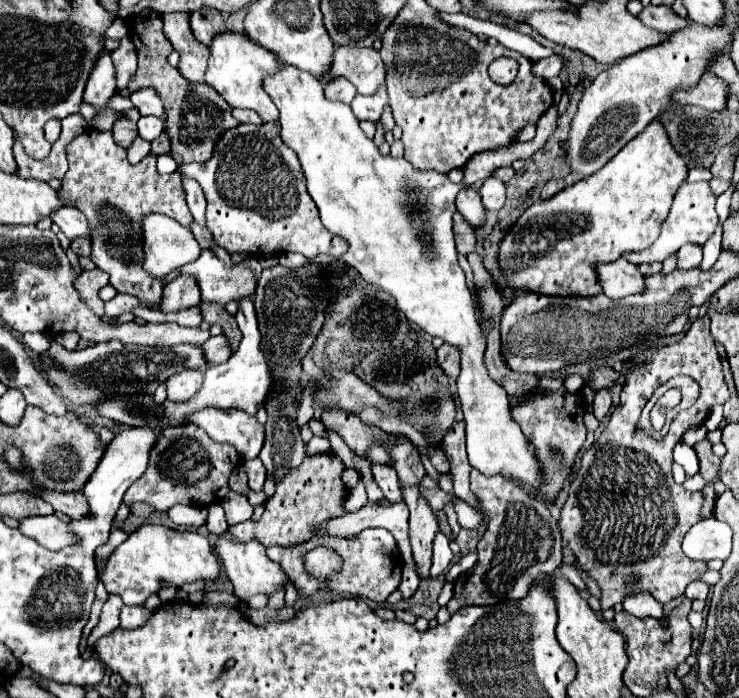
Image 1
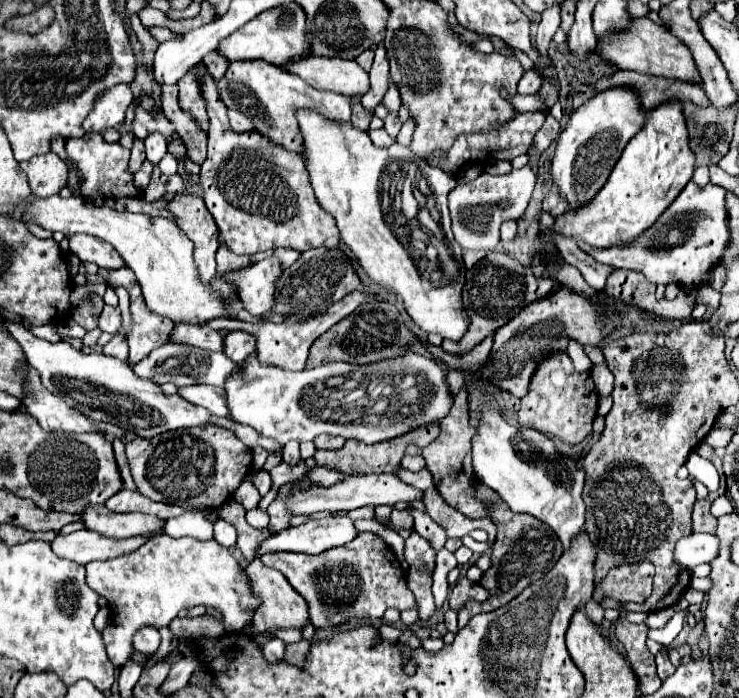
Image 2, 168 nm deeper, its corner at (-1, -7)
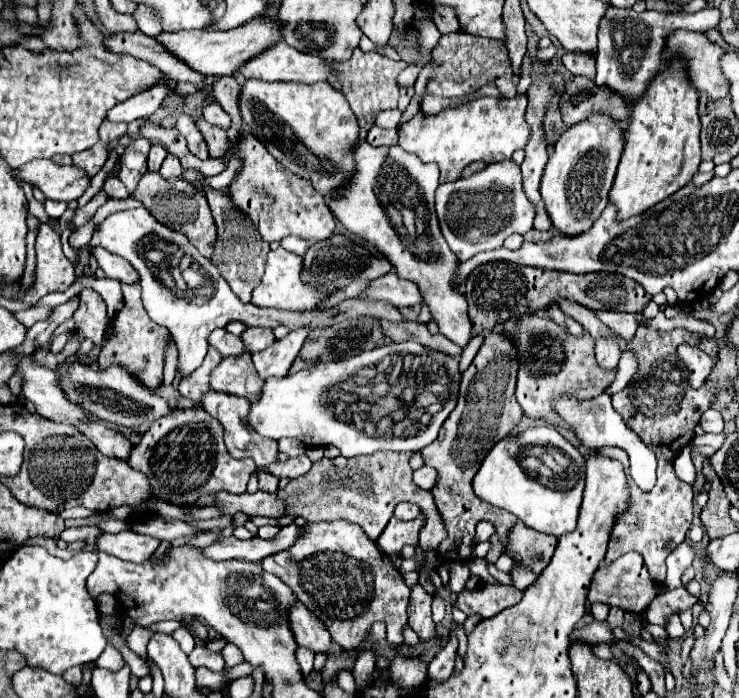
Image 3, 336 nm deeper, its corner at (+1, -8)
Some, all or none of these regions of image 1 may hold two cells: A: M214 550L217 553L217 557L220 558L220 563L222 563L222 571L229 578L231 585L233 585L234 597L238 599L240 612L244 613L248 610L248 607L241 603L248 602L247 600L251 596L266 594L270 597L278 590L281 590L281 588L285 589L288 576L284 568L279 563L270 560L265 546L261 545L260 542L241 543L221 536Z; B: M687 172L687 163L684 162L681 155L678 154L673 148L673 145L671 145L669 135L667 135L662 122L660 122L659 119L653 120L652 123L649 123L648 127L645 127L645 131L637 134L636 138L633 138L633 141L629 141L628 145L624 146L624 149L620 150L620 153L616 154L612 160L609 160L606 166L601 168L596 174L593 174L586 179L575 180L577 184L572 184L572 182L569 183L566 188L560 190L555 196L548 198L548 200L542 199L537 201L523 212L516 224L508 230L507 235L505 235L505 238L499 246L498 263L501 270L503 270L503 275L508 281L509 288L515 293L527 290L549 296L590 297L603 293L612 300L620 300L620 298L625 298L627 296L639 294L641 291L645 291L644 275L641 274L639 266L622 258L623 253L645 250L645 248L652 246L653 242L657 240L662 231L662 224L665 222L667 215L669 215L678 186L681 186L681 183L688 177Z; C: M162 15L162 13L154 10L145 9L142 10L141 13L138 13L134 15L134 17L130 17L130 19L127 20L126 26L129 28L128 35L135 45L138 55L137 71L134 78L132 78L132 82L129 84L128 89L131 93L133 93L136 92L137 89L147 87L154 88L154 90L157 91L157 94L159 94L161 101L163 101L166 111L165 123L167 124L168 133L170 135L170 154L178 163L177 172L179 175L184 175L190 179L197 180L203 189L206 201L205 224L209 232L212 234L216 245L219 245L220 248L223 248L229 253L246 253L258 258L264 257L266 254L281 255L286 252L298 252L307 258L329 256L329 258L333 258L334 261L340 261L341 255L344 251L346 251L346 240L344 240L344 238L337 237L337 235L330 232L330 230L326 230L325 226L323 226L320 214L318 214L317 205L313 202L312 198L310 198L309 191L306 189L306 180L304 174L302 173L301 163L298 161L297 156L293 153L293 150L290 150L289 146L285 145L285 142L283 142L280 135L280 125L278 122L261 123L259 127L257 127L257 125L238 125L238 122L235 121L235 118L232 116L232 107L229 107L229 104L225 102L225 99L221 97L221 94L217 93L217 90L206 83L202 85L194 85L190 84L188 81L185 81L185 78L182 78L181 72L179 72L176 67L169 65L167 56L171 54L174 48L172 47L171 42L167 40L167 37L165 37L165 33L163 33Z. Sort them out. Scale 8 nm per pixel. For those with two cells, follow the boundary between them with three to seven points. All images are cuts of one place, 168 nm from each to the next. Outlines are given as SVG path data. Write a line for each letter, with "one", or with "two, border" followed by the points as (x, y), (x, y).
A: one
B: two, border (621, 257), (611, 261), (597, 261), (593, 265), (596, 282), (602, 292)
C: two, border (238, 125), (225, 129), (217, 137), (212, 153), (206, 160), (178, 165)

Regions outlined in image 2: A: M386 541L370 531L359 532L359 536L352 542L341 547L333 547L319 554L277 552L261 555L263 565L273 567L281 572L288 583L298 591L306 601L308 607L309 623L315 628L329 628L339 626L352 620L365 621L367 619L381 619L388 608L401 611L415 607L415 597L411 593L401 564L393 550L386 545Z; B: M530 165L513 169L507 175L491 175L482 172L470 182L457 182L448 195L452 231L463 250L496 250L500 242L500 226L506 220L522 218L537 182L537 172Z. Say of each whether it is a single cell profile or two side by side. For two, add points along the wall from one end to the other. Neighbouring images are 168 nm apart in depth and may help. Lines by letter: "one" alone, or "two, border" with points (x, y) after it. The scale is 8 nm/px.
A: one
B: one

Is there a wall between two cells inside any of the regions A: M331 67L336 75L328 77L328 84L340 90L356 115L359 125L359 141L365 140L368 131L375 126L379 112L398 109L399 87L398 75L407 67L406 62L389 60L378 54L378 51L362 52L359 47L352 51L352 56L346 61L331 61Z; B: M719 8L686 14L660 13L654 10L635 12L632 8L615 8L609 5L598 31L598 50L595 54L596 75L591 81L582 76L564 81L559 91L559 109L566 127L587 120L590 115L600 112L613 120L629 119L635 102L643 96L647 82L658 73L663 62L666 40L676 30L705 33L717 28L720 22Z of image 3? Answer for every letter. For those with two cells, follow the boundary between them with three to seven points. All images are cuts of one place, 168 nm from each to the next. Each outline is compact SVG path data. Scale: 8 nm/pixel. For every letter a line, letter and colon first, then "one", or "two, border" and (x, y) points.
A: one
B: two, border (593, 80), (601, 88), (618, 93), (632, 105)

